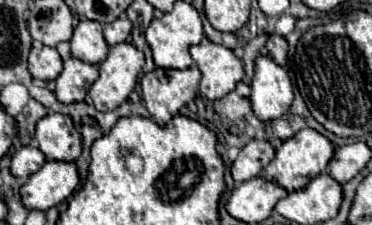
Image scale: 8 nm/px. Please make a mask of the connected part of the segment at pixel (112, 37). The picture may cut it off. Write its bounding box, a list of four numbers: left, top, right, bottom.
[104,16,132,46]

